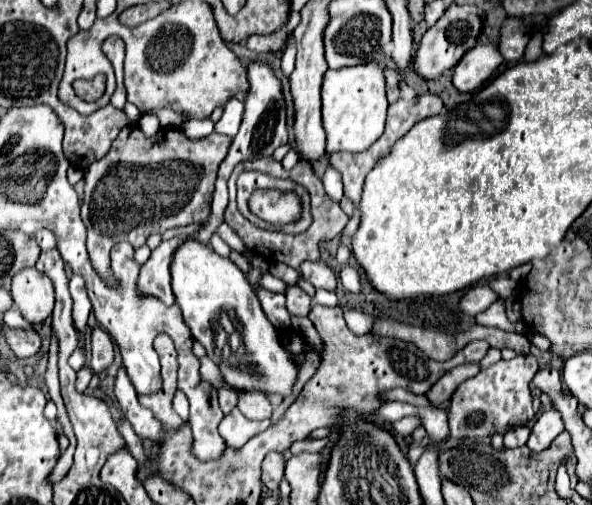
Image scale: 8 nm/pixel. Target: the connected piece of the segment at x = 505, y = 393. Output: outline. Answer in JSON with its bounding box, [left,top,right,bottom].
[448,355,538,439]

